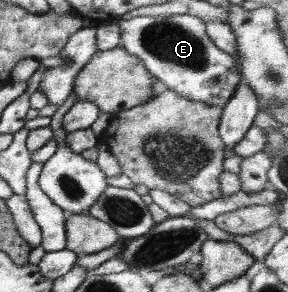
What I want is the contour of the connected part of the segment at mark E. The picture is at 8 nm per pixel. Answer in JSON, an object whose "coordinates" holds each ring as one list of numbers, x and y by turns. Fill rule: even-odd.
{"coordinates":[[135,16,130,20,121,20,117,26,121,47,128,54,140,58,152,77,160,79,166,88,176,91,178,95,223,107,236,94,236,88,243,80,234,57,212,42,205,32,205,22,197,16]]}

